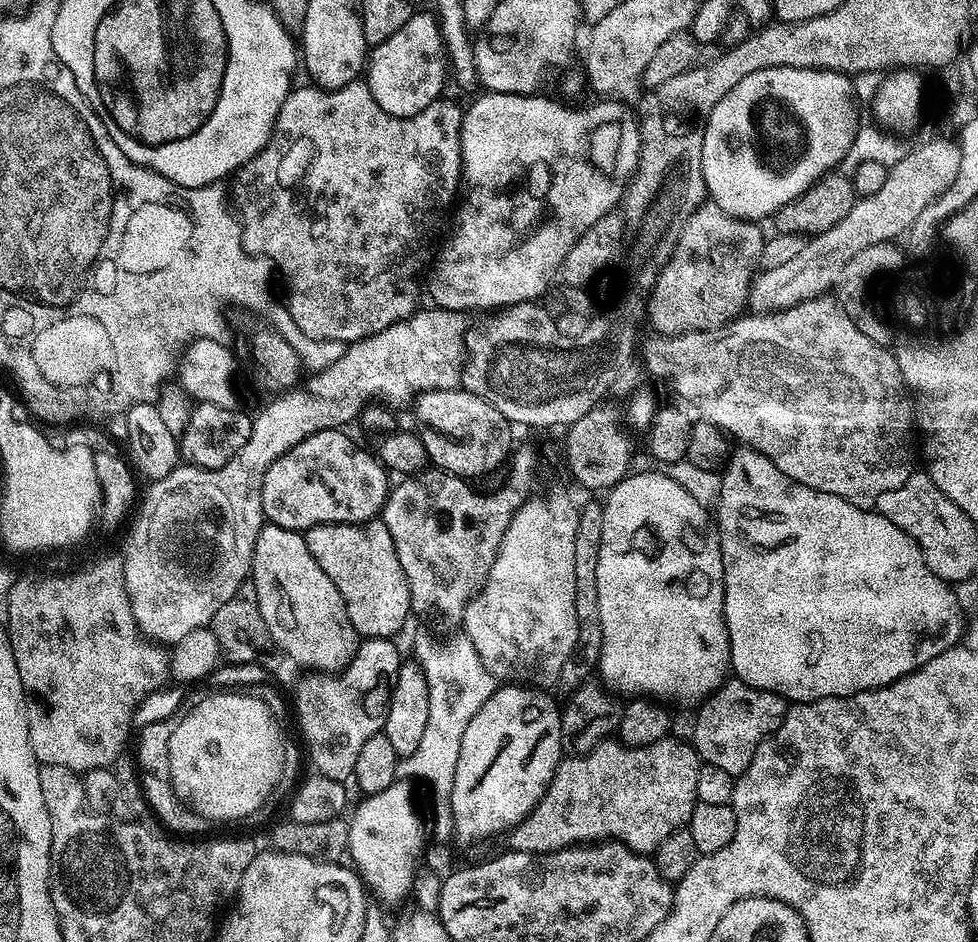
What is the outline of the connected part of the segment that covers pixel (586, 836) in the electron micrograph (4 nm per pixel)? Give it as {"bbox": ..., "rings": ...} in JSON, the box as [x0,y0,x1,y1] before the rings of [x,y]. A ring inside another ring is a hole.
{"bbox":[507,738,702,853],"rings":[[[609,738],[602,741],[598,746],[594,746],[594,750],[590,750],[586,754],[561,759],[560,764],[554,770],[554,778],[548,783],[548,788],[544,791],[544,797],[538,802],[538,806],[534,806],[534,810],[530,814],[526,814],[526,818],[522,818],[522,822],[518,822],[507,833],[507,847],[513,852],[557,852],[577,844],[616,840],[619,844],[625,844],[627,848],[632,848],[636,852],[654,853],[656,847],[666,838],[669,838],[670,834],[674,834],[675,831],[683,829],[687,825],[690,814],[698,803],[696,795],[698,794],[698,770],[702,763],[700,755],[696,753],[691,743],[684,741],[683,744],[680,740],[672,739],[665,738],[654,742],[650,746],[632,746],[621,742],[619,739]]]}

